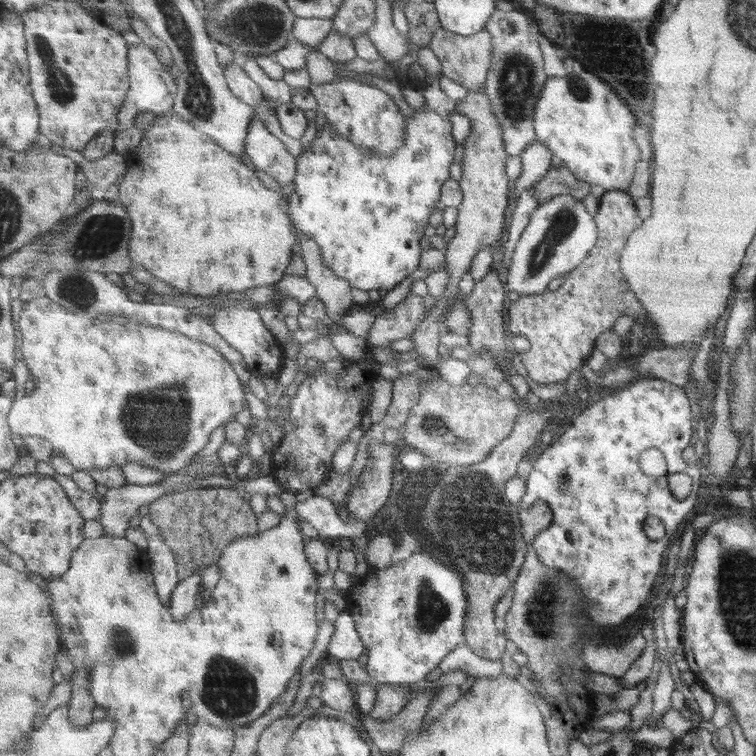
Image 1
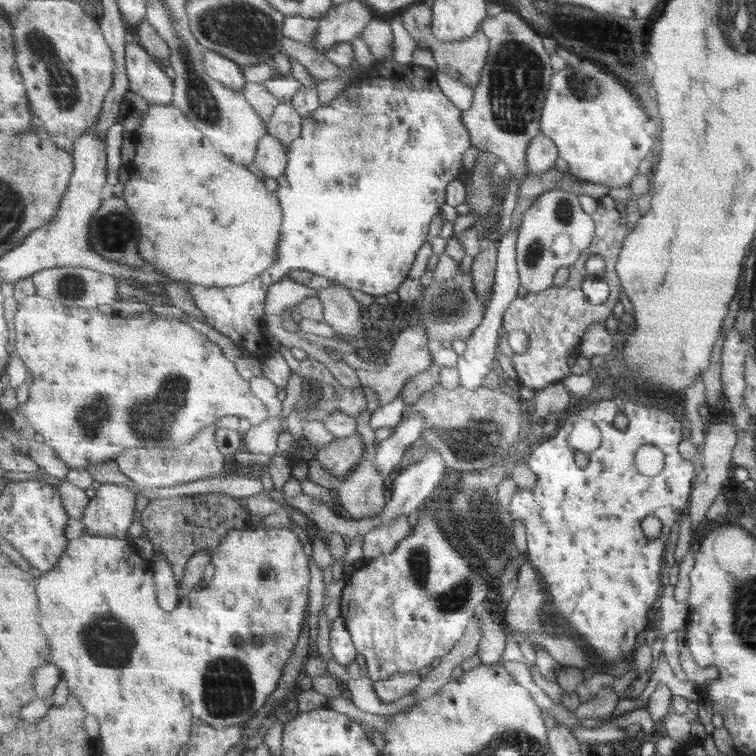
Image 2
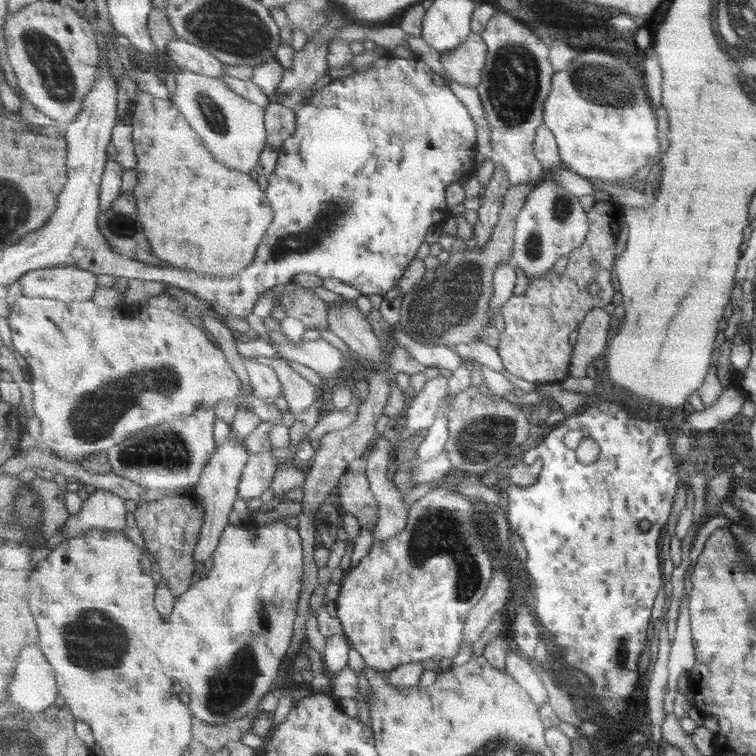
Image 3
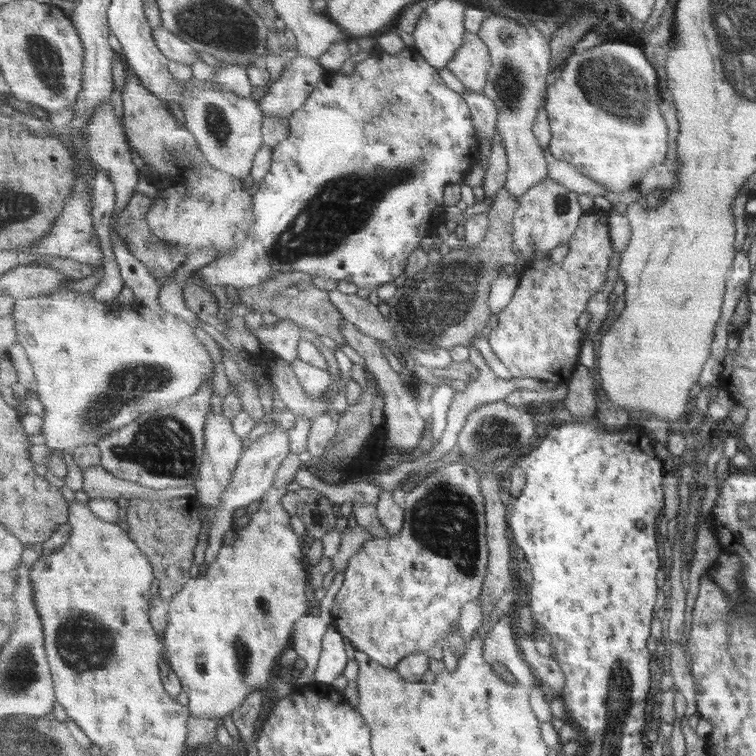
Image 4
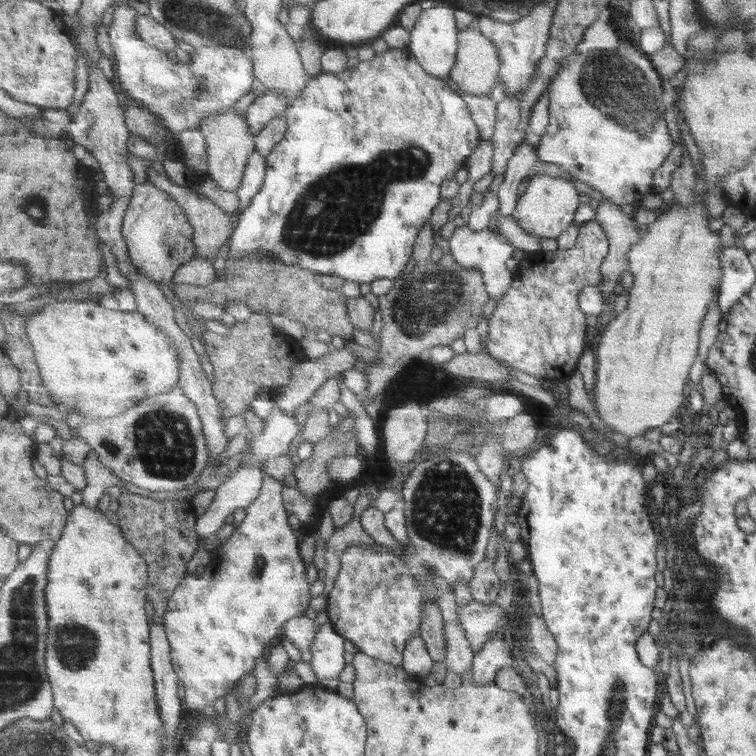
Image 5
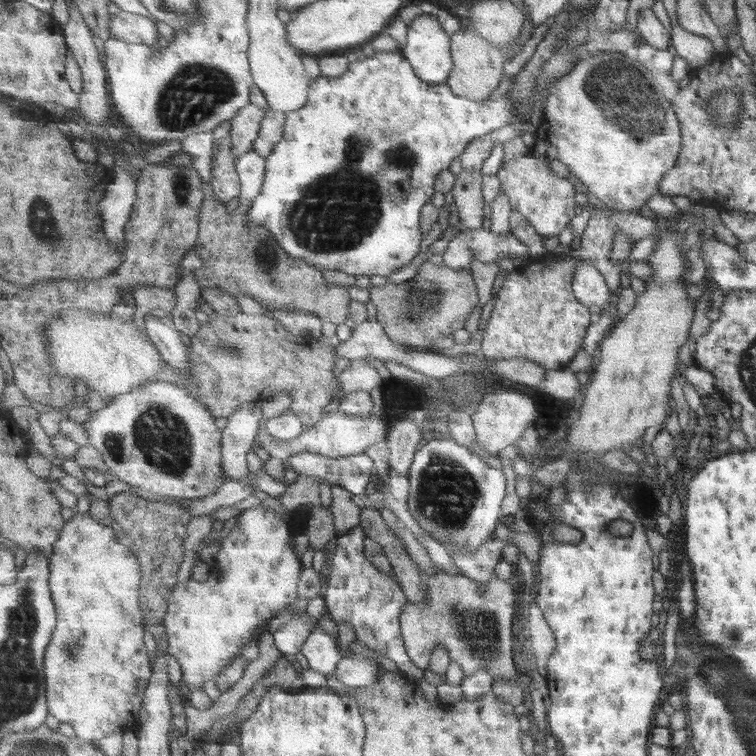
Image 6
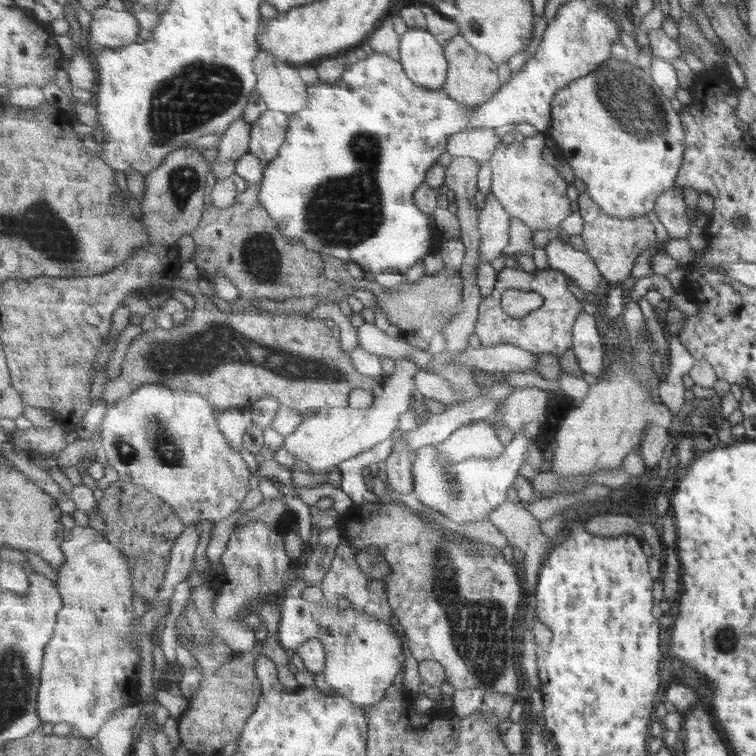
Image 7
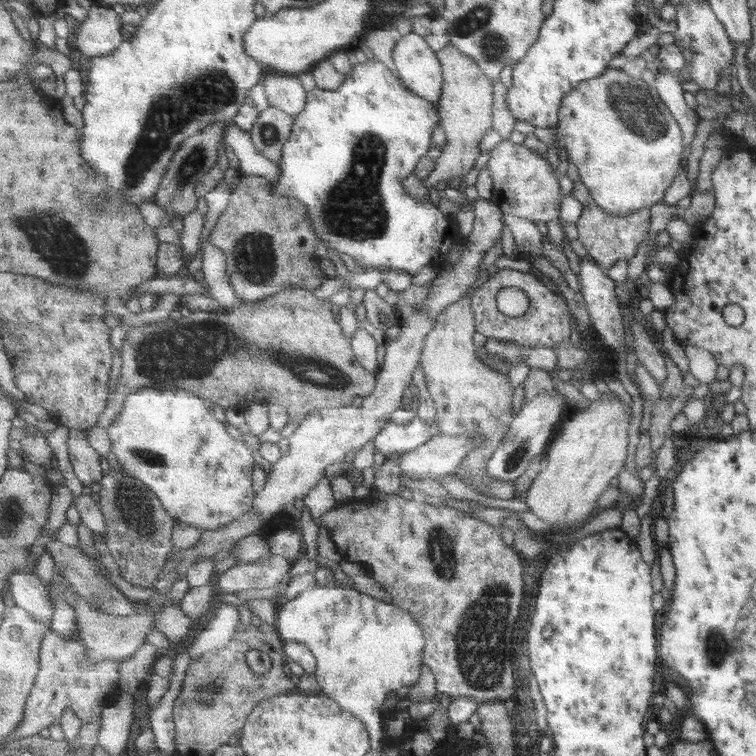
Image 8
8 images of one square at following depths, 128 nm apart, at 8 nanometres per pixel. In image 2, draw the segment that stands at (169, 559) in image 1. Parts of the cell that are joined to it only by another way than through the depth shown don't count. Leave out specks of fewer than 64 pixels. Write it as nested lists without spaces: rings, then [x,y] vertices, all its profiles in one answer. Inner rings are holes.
[[[162,552],[151,558],[154,563],[154,578],[156,579],[156,596],[162,608],[170,613],[179,608],[178,580],[174,575],[169,559]]]

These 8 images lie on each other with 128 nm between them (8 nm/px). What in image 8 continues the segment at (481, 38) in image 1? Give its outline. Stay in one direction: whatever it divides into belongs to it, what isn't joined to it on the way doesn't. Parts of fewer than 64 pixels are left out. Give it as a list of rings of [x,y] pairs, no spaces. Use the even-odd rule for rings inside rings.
[[[450,42],[436,53],[444,70],[444,90],[437,106],[441,115],[441,126],[448,136],[448,144],[443,146],[444,151],[436,161],[435,170],[424,181],[428,187],[467,176],[482,155],[481,139],[489,129],[493,129],[494,125],[495,86],[485,71],[473,58],[457,50]]]

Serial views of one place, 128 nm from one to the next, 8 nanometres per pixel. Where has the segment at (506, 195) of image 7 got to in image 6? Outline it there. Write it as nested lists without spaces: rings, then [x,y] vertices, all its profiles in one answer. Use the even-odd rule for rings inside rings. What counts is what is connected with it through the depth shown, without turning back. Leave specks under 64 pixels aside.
[[[534,146],[529,147],[526,154],[509,159],[504,167],[501,166],[502,163],[496,174],[502,182],[502,190],[509,195],[512,207],[523,214],[542,237],[559,236],[567,228],[567,224],[577,216],[575,186],[555,172],[551,163],[537,160],[534,156]]]

